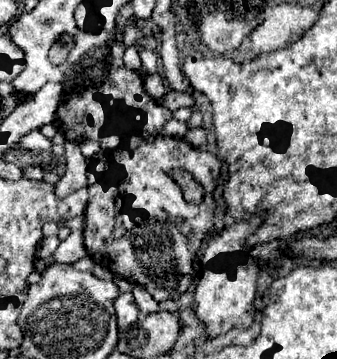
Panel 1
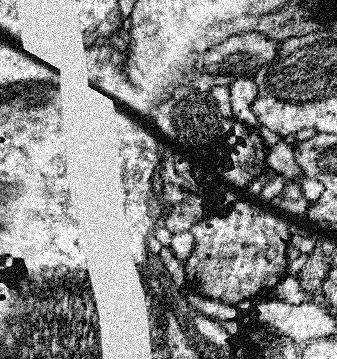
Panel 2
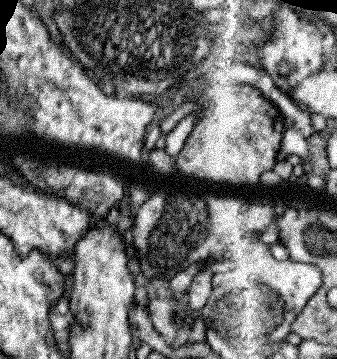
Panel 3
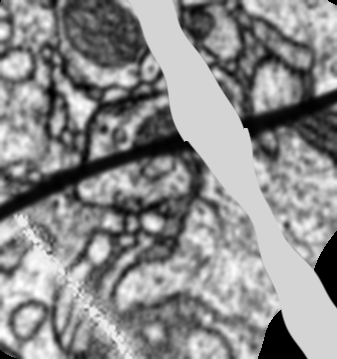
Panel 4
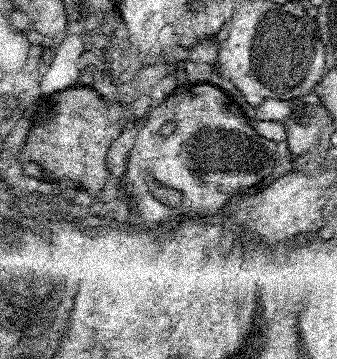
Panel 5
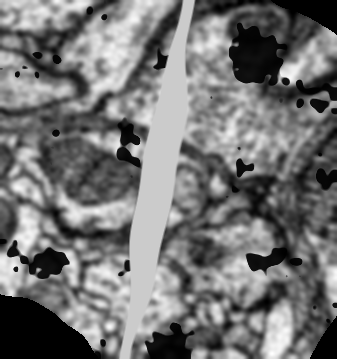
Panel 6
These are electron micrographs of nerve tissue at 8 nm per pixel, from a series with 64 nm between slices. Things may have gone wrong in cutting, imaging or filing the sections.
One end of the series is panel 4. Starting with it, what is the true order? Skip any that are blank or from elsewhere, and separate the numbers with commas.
4, 1, 5, 3, 2, 6

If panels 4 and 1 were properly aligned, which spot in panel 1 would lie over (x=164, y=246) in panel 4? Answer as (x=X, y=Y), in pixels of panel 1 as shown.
(x=210, y=106)

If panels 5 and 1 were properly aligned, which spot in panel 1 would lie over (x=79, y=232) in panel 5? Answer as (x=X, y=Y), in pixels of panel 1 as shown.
(x=201, y=90)

